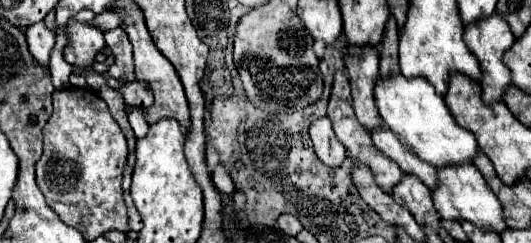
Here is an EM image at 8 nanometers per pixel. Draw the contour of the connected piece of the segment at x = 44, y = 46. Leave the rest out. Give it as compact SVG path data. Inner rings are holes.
M44 22L32 24L30 28L26 28L26 38L28 38L28 48L32 52L32 56L38 60L38 64L42 68L48 68L50 64L50 52L54 48L54 32L50 32Z

